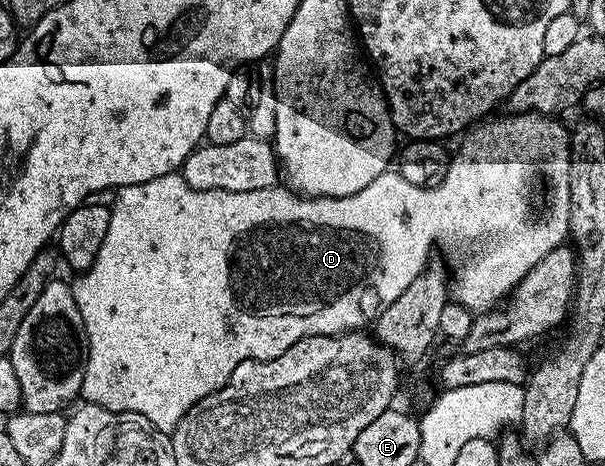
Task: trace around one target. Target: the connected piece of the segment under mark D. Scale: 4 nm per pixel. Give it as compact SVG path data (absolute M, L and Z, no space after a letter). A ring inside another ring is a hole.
M529 112L514 113L509 116L502 117L499 121L487 120L482 123L487 123L487 125L479 124L469 134L471 137L459 147L459 157L455 156L451 160L444 179L435 189L412 187L412 183L408 183L408 179L401 177L397 171L387 171L376 175L376 179L372 179L368 187L356 191L356 195L347 197L307 197L294 192L289 187L275 187L260 191L200 191L191 189L182 178L181 172L169 173L152 179L148 183L121 186L116 193L118 198L114 203L112 202L111 222L104 243L100 246L99 254L96 255L92 267L85 270L79 276L82 278L76 283L73 282L72 285L76 307L80 307L80 315L84 319L86 338L90 348L81 396L89 404L99 405L108 411L144 415L144 419L155 425L160 432L167 435L173 434L184 414L196 403L200 403L200 399L224 387L232 371L236 371L240 363L276 359L276 355L284 355L288 347L300 343L302 337L316 335L336 337L339 333L358 331L369 326L372 317L366 313L377 314L387 309L396 299L400 299L407 280L426 270L434 244L438 244L439 251L446 256L444 261L452 274L452 297L455 302L471 311L491 310L499 303L505 302L520 281L550 251L563 244L570 235L570 192L568 191L570 133L568 129L550 115ZM538 169L546 176L546 185L550 188L550 202L546 205L546 214L543 217L534 217L534 205L530 202L534 197L534 176L537 175Z

